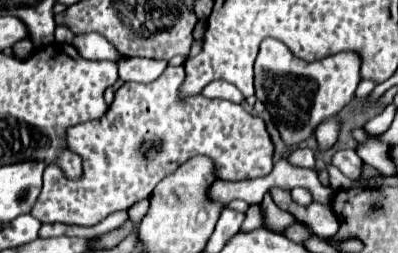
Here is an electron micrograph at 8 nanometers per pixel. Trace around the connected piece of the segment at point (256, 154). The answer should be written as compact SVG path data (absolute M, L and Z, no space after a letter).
M167 67L163 75L149 85L123 83L115 91L115 99L109 111L99 121L79 123L69 127L67 145L71 151L79 151L83 157L83 177L79 181L65 179L57 165L49 165L43 173L43 191L33 207L33 217L41 223L69 223L69 225L97 225L109 213L117 209L129 209L141 199L147 199L155 185L179 169L185 161L197 155L205 155L215 163L215 177L225 181L243 181L269 175L273 169L273 143L265 129L265 123L247 113L239 103L223 99L205 99L203 95L181 97L181 85L185 81L185 67Z

